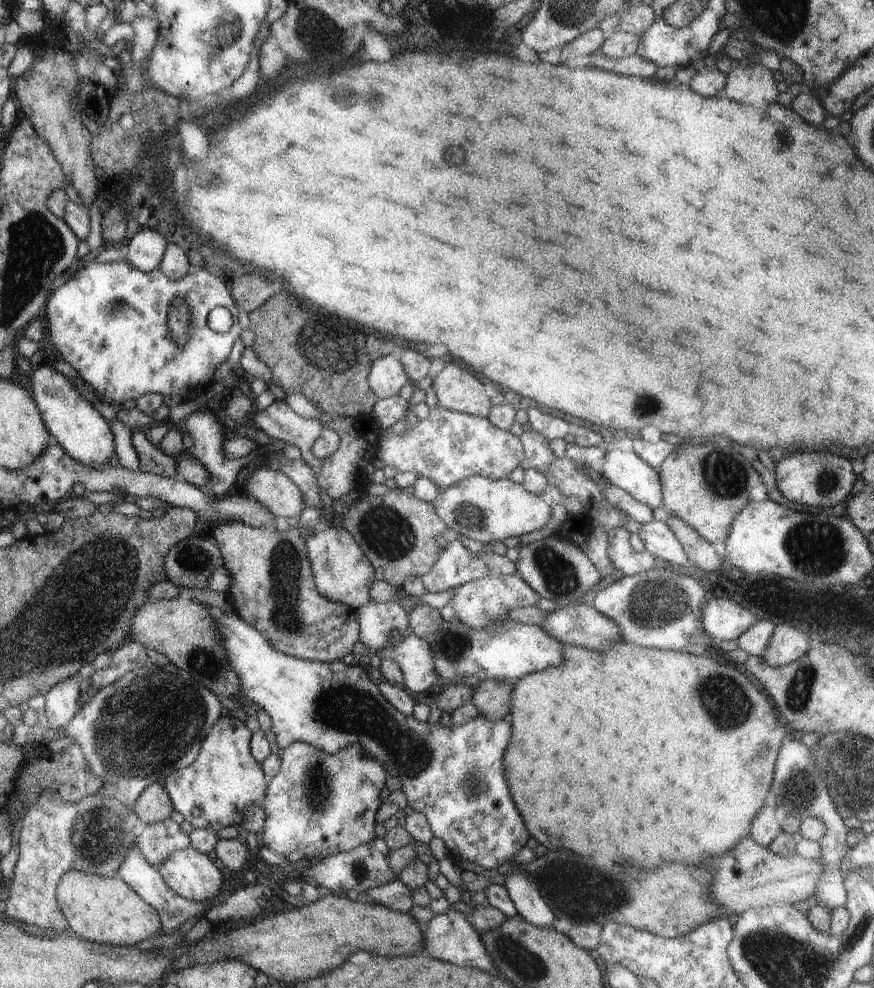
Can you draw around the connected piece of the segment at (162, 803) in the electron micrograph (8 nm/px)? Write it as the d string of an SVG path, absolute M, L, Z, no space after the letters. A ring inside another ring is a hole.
M161 782L148 784L132 804L138 825L169 819L174 808Z

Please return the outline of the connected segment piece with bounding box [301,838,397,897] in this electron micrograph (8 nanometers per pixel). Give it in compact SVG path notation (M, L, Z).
M373 839L344 853L327 855L319 864L304 867L301 872L307 874L317 882L320 891L327 888L332 894L343 894L345 891L355 891L360 897L365 896L367 889L378 887L397 878L388 865L390 853L383 839Z

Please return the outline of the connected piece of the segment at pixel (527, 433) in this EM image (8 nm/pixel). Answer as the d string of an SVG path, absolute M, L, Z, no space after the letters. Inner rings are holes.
M529 428L521 433L519 437L522 444L522 459L519 468L525 472L533 469L541 474L545 474L547 467L555 456L549 449L548 440L535 430Z

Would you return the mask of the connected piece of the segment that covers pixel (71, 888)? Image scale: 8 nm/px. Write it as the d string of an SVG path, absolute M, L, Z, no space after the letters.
M71 869L64 872L63 876L57 881L54 888L54 899L57 901L58 909L66 920L68 932L90 943L133 946L151 936L154 932L162 933L158 912L152 906L143 902L131 888L115 876L102 877L93 873L84 873Z

